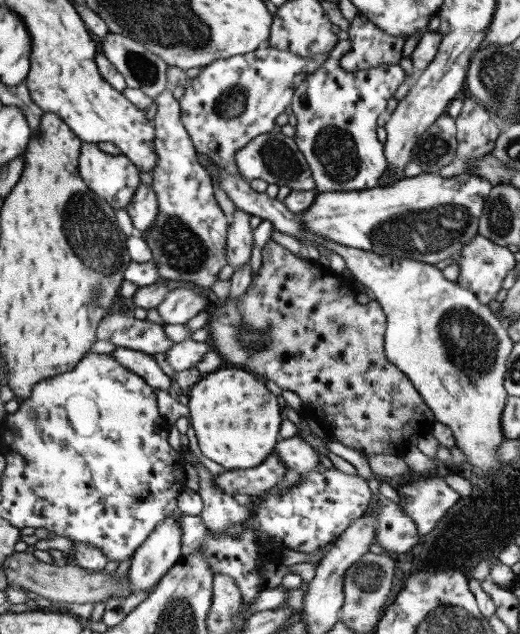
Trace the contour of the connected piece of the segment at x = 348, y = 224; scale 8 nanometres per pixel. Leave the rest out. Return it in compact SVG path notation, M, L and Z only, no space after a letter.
M422 173L415 177L404 177L396 183L389 186L376 186L372 189L363 190L343 190L343 191L320 191L318 192L314 203L307 209L306 213L302 213L303 228L312 232L315 236L322 236L325 240L332 240L333 242L342 244L348 248L354 248L364 251L371 251L378 255L393 255L394 257L408 257L413 258L414 261L422 261L428 264L435 264L442 266L449 262L454 255L460 253L461 247L473 240L473 237L479 233L479 218L484 212L485 201L489 196L493 184L472 173L460 174L452 177L442 177L438 173Z

